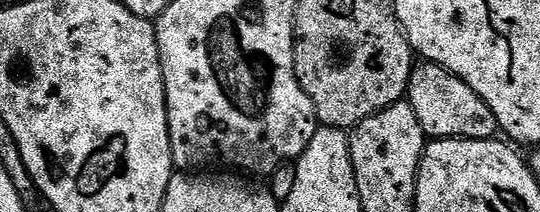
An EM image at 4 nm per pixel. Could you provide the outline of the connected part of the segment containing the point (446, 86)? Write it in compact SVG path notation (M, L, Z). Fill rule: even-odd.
M419 62L412 67L405 100L413 106L413 114L417 114L417 122L421 122L428 137L437 140L490 140L499 132L499 124L495 121L493 110L489 110L487 103L465 82L461 82L461 78L436 64Z

